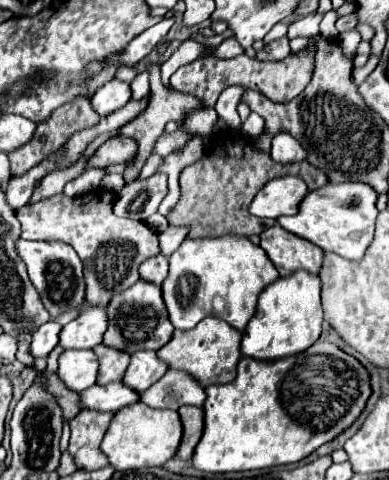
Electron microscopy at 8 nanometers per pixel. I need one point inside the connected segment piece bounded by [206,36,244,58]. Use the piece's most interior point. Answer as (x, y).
(229, 48)

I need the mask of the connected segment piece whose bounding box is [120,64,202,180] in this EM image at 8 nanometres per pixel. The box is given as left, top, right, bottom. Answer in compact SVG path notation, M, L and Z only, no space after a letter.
M148 64L148 68L146 68L146 72L150 74L150 88L152 88L152 100L150 100L150 106L148 106L140 116L136 116L130 124L126 124L126 126L120 130L120 134L124 134L124 136L136 140L138 150L140 150L140 156L138 156L138 160L134 162L134 166L128 168L128 170L124 172L124 178L126 178L126 180L138 176L138 172L140 172L144 160L150 156L150 148L152 148L152 144L154 144L156 138L162 134L162 128L164 128L166 122L170 122L170 120L174 120L174 122L182 122L184 116L186 116L190 110L194 110L194 108L202 108L202 104L200 104L194 96L186 96L186 94L180 94L180 92L170 92L170 90L166 90L166 88L162 86L162 82L160 82L160 72L158 72L158 68L160 68L160 64Z

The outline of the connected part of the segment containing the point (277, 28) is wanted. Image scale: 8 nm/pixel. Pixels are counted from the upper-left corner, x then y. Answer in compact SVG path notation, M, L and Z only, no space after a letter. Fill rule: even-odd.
M286 20L286 22L278 22L278 24L274 24L274 28L264 36L264 42L274 42L274 40L278 40L280 36L284 36L286 34L286 30L288 30L288 24L290 24L290 20Z

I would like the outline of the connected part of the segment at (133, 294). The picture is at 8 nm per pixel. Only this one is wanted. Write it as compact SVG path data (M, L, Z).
M138 280L132 288L114 294L106 310L108 310L110 324L102 342L110 348L118 348L120 352L126 352L126 354L134 354L138 350L160 350L172 338L174 328L168 320L160 286L156 284Z

